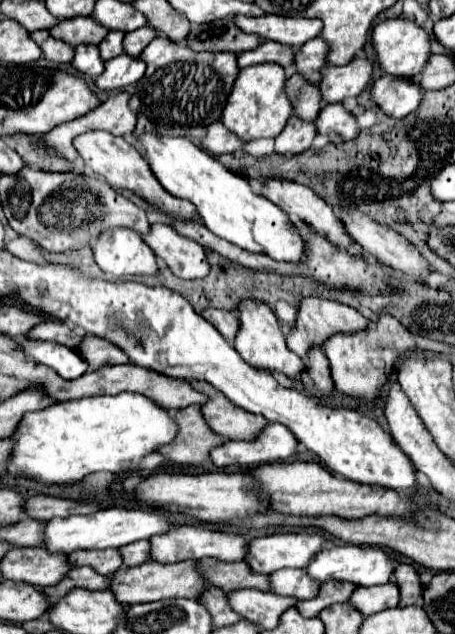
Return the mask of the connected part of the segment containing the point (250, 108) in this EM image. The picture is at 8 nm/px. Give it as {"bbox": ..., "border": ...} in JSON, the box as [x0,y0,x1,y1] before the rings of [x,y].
{"bbox":[223,63,293,141],"border":[[[261,63],[241,69],[239,79],[231,91],[231,99],[227,99],[227,107],[223,111],[223,125],[239,135],[243,141],[253,141],[259,137],[277,137],[287,121],[293,117],[293,101],[285,91],[287,75],[285,69],[275,63]]]}

